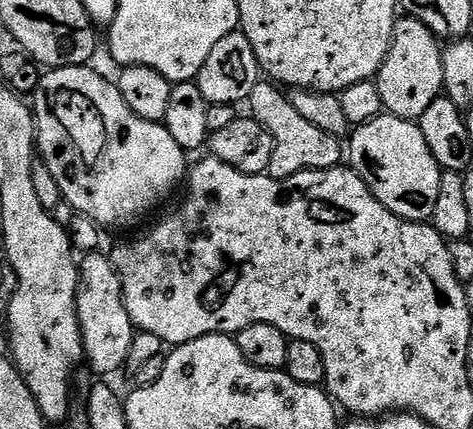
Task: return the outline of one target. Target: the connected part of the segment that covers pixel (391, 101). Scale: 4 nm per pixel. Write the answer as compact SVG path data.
M400 16L395 22L389 51L373 78L376 87L381 91L384 110L390 116L418 122L419 117L425 115L429 103L433 103L443 93L442 58L440 38L416 17Z

